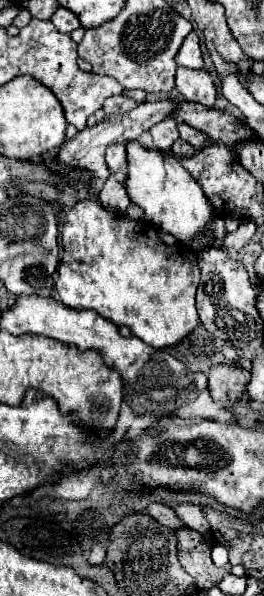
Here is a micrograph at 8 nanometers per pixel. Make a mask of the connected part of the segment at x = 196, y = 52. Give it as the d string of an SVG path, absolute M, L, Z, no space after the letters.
M191 32L179 54L177 54L177 64L179 66L185 66L185 68L203 68L203 56L201 56L201 46L199 46L199 34L197 32Z

